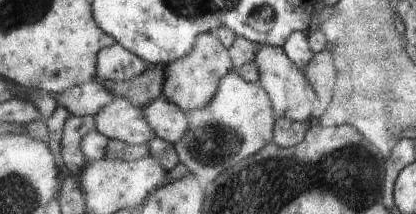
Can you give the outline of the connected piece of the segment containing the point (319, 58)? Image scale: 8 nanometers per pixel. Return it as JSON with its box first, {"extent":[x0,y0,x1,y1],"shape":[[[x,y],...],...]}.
{"extent":[303,50,335,116],"shape":[[[327,50],[314,53],[313,58],[303,70],[310,85],[318,95],[318,104],[312,114],[320,116],[319,110],[330,106],[331,96],[333,96],[333,84],[335,84],[335,66],[333,66],[333,56]]]}

